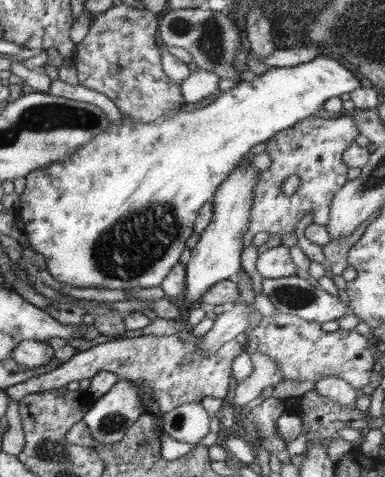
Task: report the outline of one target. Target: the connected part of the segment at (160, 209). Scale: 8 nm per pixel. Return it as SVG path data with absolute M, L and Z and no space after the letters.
M318 55L312 61L304 62L302 65L292 67L270 67L267 72L240 80L230 90L222 91L217 100L195 111L171 111L167 115L159 117L152 123L138 123L132 121L127 115L123 115L120 124L110 124L110 127L92 138L90 143L77 149L70 157L53 161L46 168L39 168L26 176L26 186L20 194L20 206L17 216L22 220L25 234L30 240L31 248L38 253L39 258L46 262L48 271L54 279L79 288L98 289L140 289L149 287L160 287L161 281L172 271L172 267L180 262L180 255L184 251L186 240L193 234L199 209L216 193L218 186L228 179L228 175L238 167L240 160L264 145L267 140L276 133L292 127L295 123L311 117L322 109L324 102L332 97L340 97L342 93L350 93L352 90L366 84L356 73L346 69L339 61L326 55Z

